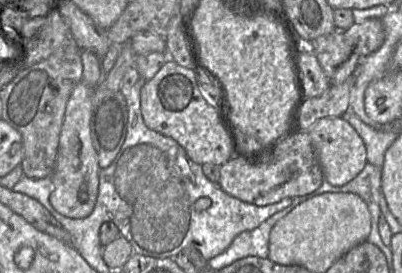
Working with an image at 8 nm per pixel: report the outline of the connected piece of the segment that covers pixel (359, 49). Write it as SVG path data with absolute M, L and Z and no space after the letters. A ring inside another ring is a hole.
M373 18L356 24L344 30L345 41L350 44L360 56L368 56L376 52L385 39L381 19Z

